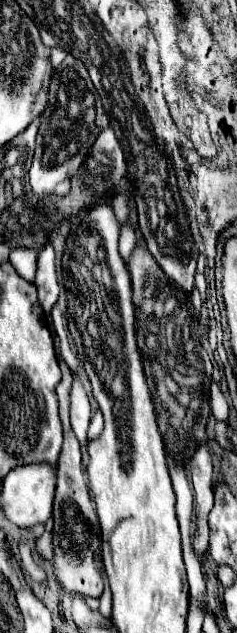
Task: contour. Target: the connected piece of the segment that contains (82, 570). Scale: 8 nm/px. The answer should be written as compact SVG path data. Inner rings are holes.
M59 360L63 370L63 380L57 386L59 396L59 416L63 424L63 448L57 462L57 494L55 494L55 506L53 506L53 518L55 518L55 530L53 530L53 544L55 544L55 558L53 564L57 568L57 578L61 580L61 586L75 594L103 594L103 580L95 566L95 550L101 542L99 538L99 518L95 514L95 506L89 496L85 470L81 464L81 446L79 440L71 428L69 420L69 396L71 396L71 384L73 384L73 372L65 364L65 360Z

